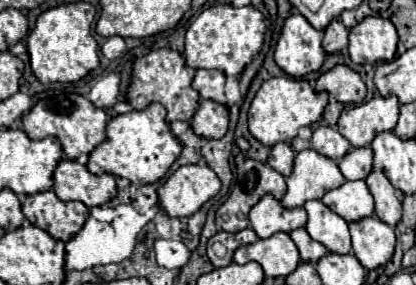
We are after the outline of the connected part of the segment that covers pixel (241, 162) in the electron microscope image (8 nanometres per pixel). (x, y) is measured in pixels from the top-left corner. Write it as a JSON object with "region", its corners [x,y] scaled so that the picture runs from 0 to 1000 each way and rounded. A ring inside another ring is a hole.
{"region":[[[575,537],[565,551],[565,586],[570,586],[570,628],[565,628],[565,649],[560,649],[560,670],[550,684],[550,698],[522,733],[522,804],[531,811],[546,811],[546,818],[575,818],[579,804],[594,796],[594,754],[603,740],[603,726],[637,684],[656,684],[675,705],[675,691],[685,684],[685,621],[671,614],[661,593],[651,593],[647,579],[627,572],[627,565],[613,565],[613,558],[599,558],[589,551],[584,537]]]}

